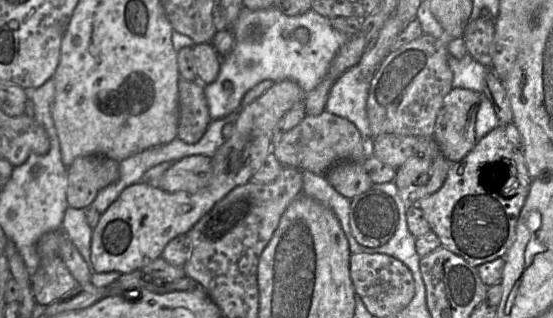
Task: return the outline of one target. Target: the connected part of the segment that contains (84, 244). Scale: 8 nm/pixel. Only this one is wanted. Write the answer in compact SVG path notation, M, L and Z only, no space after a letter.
M68 207L64 214L62 231L77 247L85 262L91 267L93 229L87 223L85 210Z

